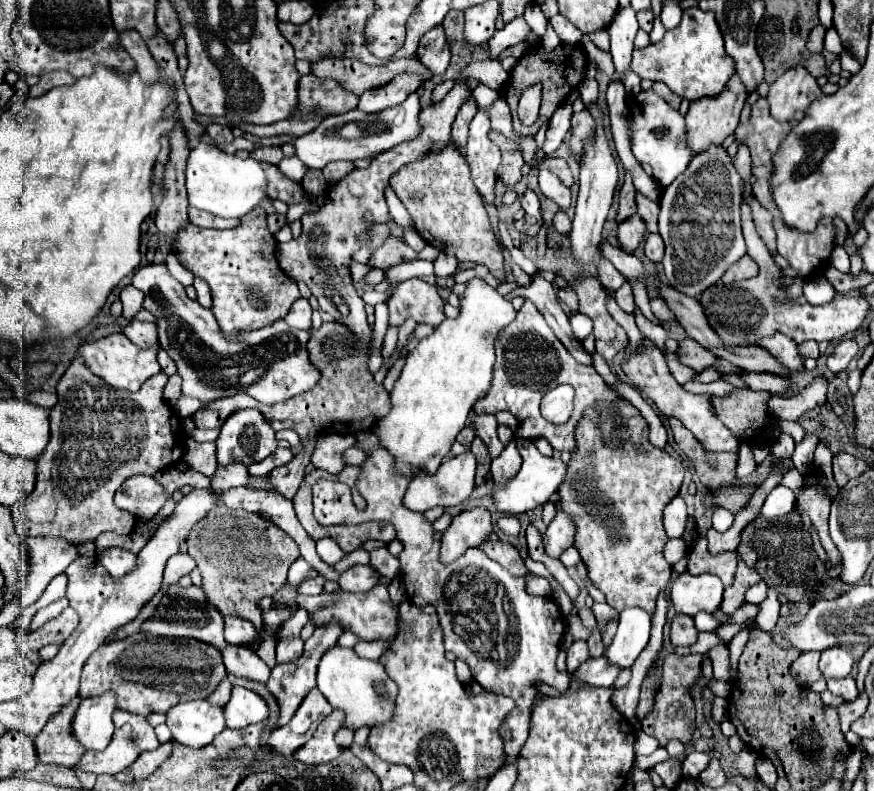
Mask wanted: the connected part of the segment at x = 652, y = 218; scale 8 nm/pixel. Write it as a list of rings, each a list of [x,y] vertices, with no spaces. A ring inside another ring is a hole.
[[[636,192],[636,208],[638,208],[638,216],[644,220],[646,230],[650,233],[658,232],[658,216],[660,207],[658,202],[642,196],[640,192]]]

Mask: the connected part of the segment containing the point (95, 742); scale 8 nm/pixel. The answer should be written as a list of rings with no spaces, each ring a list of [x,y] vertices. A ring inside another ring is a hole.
[[[112,692],[86,698],[78,704],[72,718],[72,736],[84,750],[104,750],[114,732],[112,712],[116,710],[116,698]]]

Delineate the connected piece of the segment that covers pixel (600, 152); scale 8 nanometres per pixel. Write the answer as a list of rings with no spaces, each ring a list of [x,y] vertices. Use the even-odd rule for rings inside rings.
[[[594,104],[590,108],[598,130],[596,136],[586,144],[586,152],[582,156],[582,164],[580,164],[580,192],[578,192],[578,202],[576,202],[576,214],[572,220],[572,230],[570,230],[570,256],[578,262],[578,264],[596,264],[600,282],[608,288],[618,290],[626,280],[624,276],[612,266],[612,262],[608,262],[604,256],[600,256],[598,252],[598,244],[602,242],[602,228],[604,228],[604,220],[608,216],[608,210],[612,206],[612,198],[614,198],[614,188],[618,182],[618,166],[612,158],[612,152],[608,148],[606,136],[602,132],[602,112],[598,108],[598,104]]]

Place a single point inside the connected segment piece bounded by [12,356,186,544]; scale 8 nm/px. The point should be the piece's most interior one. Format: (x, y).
(99, 436)

